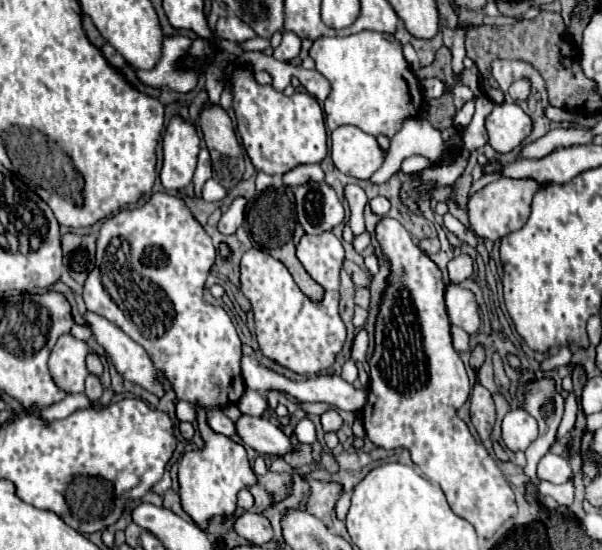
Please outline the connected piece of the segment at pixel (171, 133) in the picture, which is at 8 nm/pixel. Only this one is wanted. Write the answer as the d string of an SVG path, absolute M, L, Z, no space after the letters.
M175 114L163 136L161 182L165 190L185 188L195 172L199 154L199 136L193 122Z

